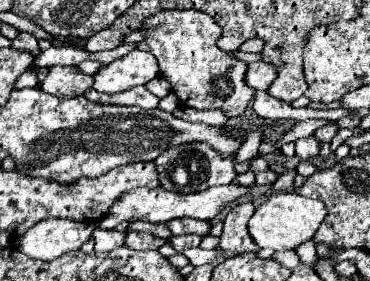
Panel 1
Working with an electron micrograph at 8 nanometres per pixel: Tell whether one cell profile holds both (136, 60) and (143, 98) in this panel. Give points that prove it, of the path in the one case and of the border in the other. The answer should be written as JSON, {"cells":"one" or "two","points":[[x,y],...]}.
{"cells":"two","points":[[92,88],[94,88],[94,90],[97,90],[98,92],[113,94],[116,92],[129,90],[134,86],[146,85]]}

